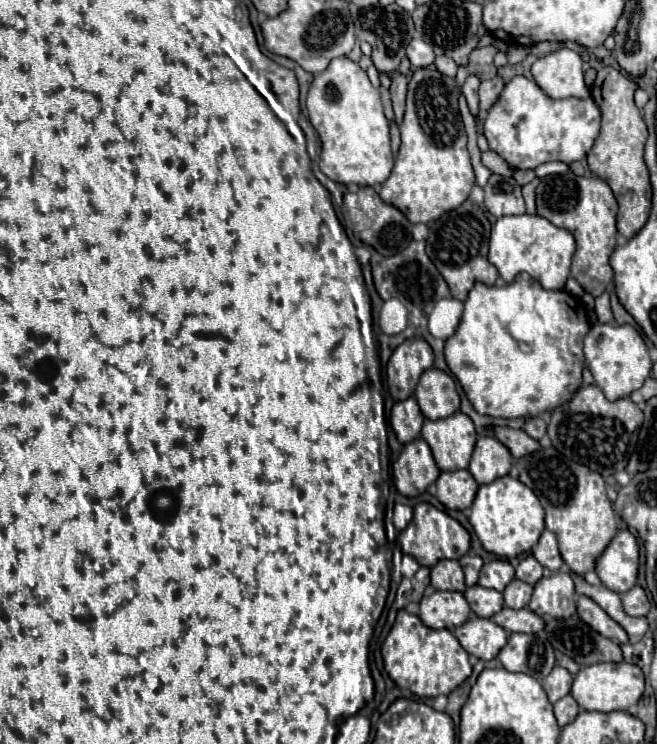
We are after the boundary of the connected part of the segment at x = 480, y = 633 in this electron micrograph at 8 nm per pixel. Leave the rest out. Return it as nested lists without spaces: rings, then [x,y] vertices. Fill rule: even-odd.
[[[472,617],[470,621],[466,621],[466,625],[454,629],[452,633],[466,649],[466,653],[482,661],[492,661],[500,653],[500,649],[508,643],[506,631],[494,625],[492,619],[482,617]]]

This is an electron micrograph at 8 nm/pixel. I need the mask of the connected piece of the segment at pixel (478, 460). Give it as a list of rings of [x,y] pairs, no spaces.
[[[494,437],[478,439],[468,467],[478,485],[486,485],[498,477],[508,475],[510,467],[512,467],[512,455],[498,439]]]

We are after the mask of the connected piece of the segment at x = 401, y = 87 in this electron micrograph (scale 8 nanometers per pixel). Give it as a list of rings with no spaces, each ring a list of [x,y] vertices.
[[[400,73],[392,75],[390,95],[392,95],[392,105],[394,105],[396,125],[400,127],[400,121],[404,117],[404,109],[406,109],[406,77],[404,75],[400,75]]]

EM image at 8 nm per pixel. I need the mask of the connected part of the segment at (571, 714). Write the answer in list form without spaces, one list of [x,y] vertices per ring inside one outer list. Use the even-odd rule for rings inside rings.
[[[566,695],[554,703],[554,715],[556,715],[556,721],[560,727],[566,727],[570,721],[574,721],[578,717],[578,713],[580,713],[580,707],[570,695]]]

